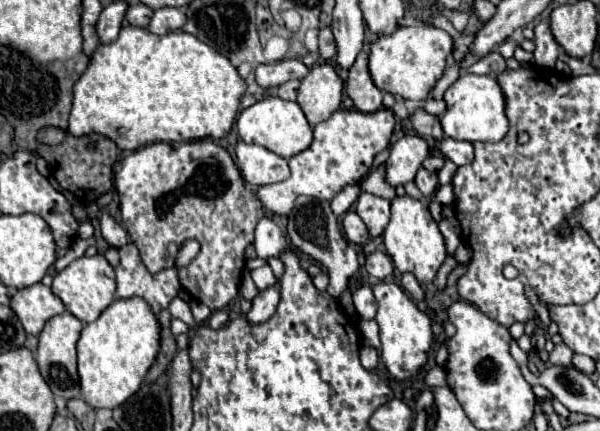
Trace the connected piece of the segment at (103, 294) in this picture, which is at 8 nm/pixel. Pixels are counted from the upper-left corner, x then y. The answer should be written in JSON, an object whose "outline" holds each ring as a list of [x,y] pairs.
{"outline":[[[96,254],[90,258],[82,256],[54,276],[52,292],[64,302],[66,310],[72,312],[78,320],[94,322],[102,314],[102,310],[110,306],[114,300],[114,292],[116,292],[114,268],[108,264],[108,260],[102,254]]]}

